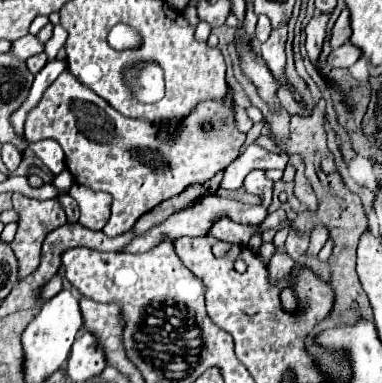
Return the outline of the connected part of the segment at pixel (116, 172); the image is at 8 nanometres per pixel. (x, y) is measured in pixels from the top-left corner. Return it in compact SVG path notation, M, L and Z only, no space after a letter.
M66 69L66 73L62 73L44 91L40 103L28 111L26 123L24 123L24 137L30 143L42 141L42 139L58 141L66 155L66 169L72 173L74 181L94 191L108 191L114 197L112 215L104 227L104 233L108 237L116 237L130 231L140 219L140 215L152 211L162 201L180 195L194 183L206 183L218 171L224 171L240 155L240 147L246 141L246 133L238 131L236 121L234 121L232 89L228 89L226 97L220 101L198 103L192 113L196 113L196 121L188 121L188 117L184 117L184 121L180 123L180 129L176 131L176 137L172 135L160 137L156 123L148 119L130 119L130 117L120 115L116 109L106 105L106 101L100 101L100 97L94 91L82 87L80 81L74 79L74 75Z

